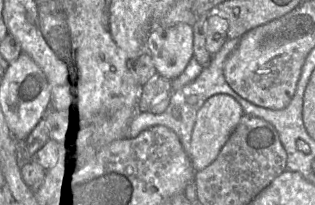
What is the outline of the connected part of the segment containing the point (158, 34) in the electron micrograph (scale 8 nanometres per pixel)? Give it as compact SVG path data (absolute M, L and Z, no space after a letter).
M185 23L173 26L156 24L147 37L145 50L152 56L158 74L173 80L194 56L193 45L193 26Z

